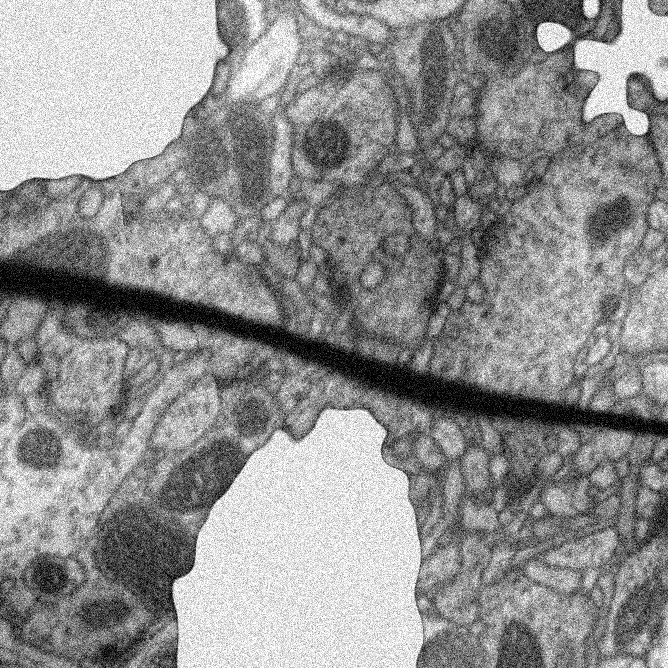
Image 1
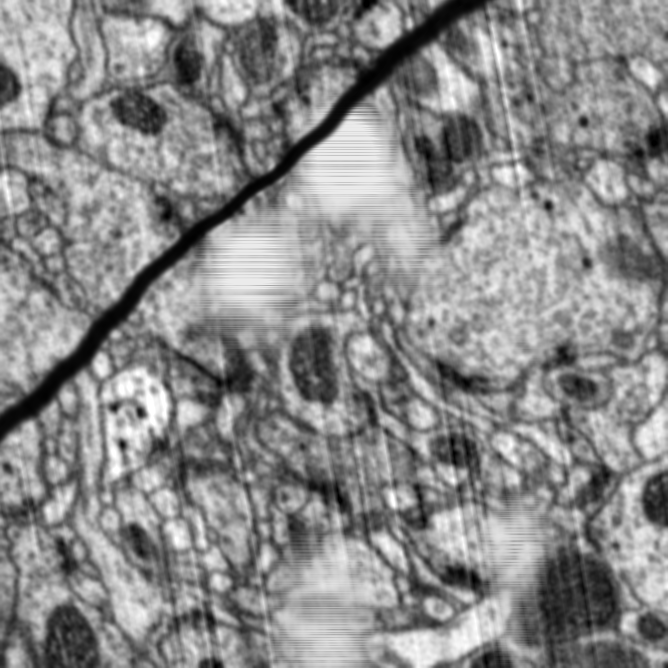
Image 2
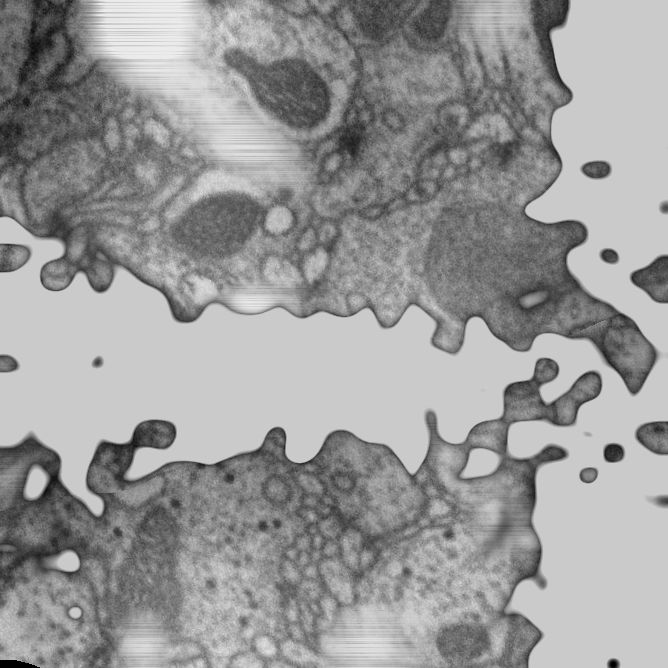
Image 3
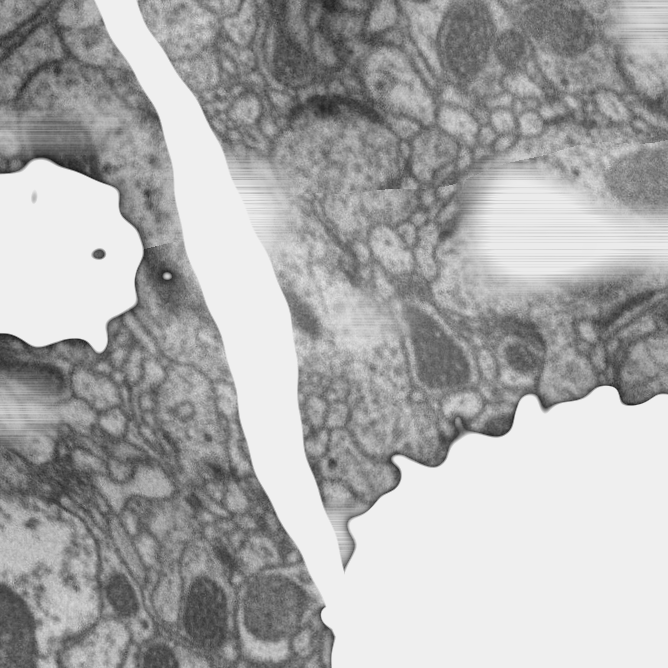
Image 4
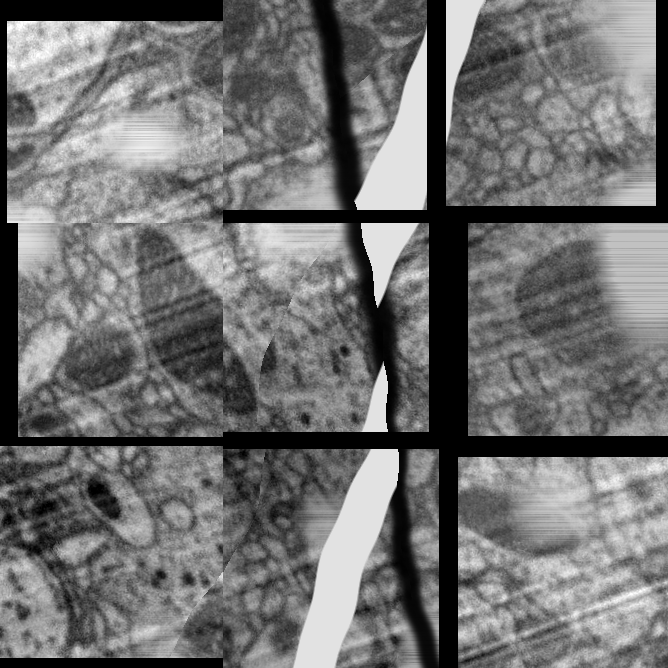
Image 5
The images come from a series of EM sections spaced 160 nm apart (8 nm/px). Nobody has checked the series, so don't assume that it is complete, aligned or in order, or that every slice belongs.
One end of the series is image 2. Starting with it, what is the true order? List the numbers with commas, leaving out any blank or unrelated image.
2, 1, 4, 5, 3

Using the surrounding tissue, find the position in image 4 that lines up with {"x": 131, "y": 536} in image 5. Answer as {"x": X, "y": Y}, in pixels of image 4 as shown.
{"x": 142, "y": 487}

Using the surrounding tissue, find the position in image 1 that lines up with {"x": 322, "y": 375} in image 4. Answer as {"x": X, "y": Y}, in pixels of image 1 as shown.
{"x": 456, "y": 421}

